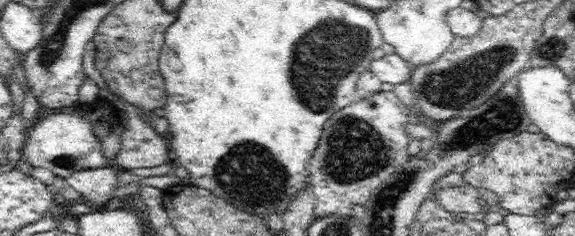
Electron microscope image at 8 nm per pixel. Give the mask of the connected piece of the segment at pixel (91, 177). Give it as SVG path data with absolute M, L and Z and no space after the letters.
M114 165L83 169L66 177L66 182L80 193L81 200L87 204L94 207L105 205L120 186L119 169Z

